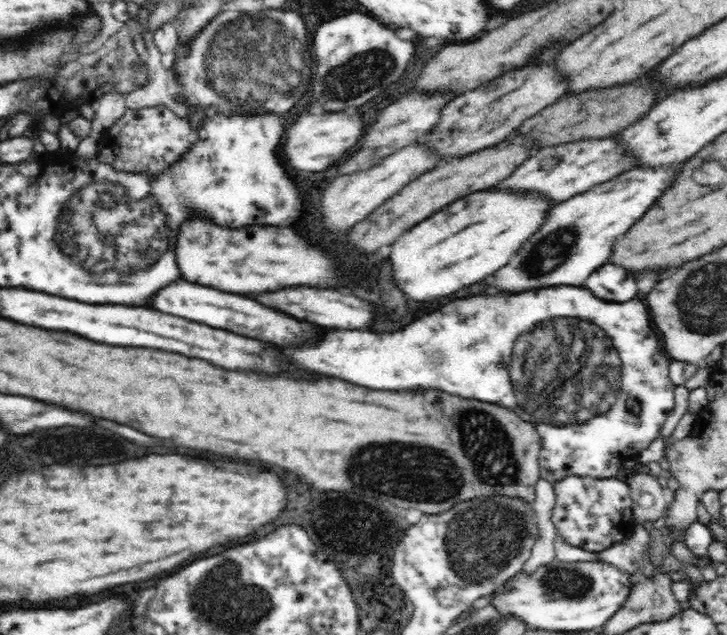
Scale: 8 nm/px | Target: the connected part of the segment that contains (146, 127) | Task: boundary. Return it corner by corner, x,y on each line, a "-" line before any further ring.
165,105
126,109
126,112
107,130
99,146
97,159
114,170
146,172
150,178
158,178
170,164
184,157
199,139
186,118
178,117

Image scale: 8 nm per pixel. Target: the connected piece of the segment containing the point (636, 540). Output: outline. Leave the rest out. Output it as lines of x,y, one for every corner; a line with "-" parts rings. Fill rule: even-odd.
635,524
630,535
620,544
612,544
603,552
598,553
598,561
602,561
624,572
628,575
637,574
646,560
644,553
649,548
649,534
644,527

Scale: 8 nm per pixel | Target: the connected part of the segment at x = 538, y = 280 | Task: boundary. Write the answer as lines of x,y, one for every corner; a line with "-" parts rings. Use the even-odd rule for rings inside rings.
671,164
658,170
630,169
597,184
583,195
554,204
540,228
513,253
508,264
490,275
492,286
506,293
562,284
580,286
596,268
606,264
612,242
632,226
632,220
638,220
648,210
648,204
652,204
676,176
678,166

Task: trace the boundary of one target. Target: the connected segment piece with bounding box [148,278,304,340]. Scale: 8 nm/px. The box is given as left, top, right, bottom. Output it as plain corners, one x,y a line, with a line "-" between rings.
183,278
175,280
157,292
158,294
148,302
148,308
172,316
182,316
186,320
196,320
212,328
228,328
230,332
244,334
248,338
268,336
268,340
292,340
292,336
300,336
300,332
304,332
304,328
300,328
300,324
304,322
292,320
290,316
280,316
280,312
272,312
272,308
264,308
262,304
256,304
254,300
248,300
244,296
220,292

